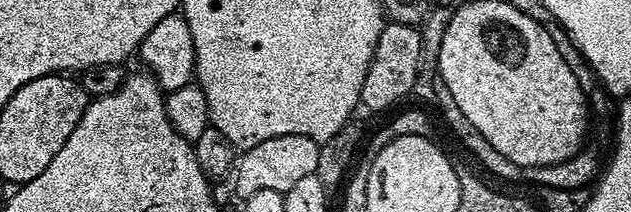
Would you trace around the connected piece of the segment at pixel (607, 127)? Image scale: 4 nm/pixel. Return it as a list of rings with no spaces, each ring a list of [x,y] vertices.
[[[554,21],[544,23],[544,27],[547,36],[551,36],[551,40],[555,40],[555,48],[559,48],[563,60],[567,60],[567,68],[571,68],[571,72],[575,72],[581,89],[586,92],[597,89],[594,94],[591,94],[591,118],[592,121],[594,118],[597,123],[594,126],[592,123],[587,145],[578,150],[575,157],[568,158],[567,161],[554,166],[530,166],[524,171],[524,174],[526,180],[534,182],[534,187],[537,188],[546,186],[547,188],[563,188],[564,190],[584,190],[602,173],[603,167],[606,165],[611,143],[615,138],[615,102],[604,89],[598,88],[599,83],[596,74],[589,67],[589,61],[577,51],[577,45],[570,40],[568,32],[558,22]]]

